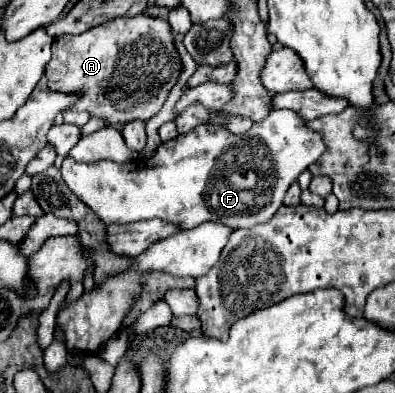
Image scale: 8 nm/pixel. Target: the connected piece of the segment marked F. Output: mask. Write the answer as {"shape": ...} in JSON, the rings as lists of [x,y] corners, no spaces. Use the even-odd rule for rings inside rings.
{"shape":[[[273,110],[265,120],[255,122],[243,136],[227,132],[223,126],[201,124],[191,132],[177,136],[175,140],[163,142],[147,160],[135,160],[127,164],[115,164],[101,160],[95,164],[75,164],[65,158],[61,166],[63,180],[67,186],[105,222],[105,224],[129,224],[137,220],[171,220],[183,230],[195,228],[203,222],[223,222],[231,228],[253,228],[255,224],[267,222],[277,208],[283,204],[287,188],[297,176],[307,170],[325,152],[323,134],[309,128],[307,122],[293,110]]]}

